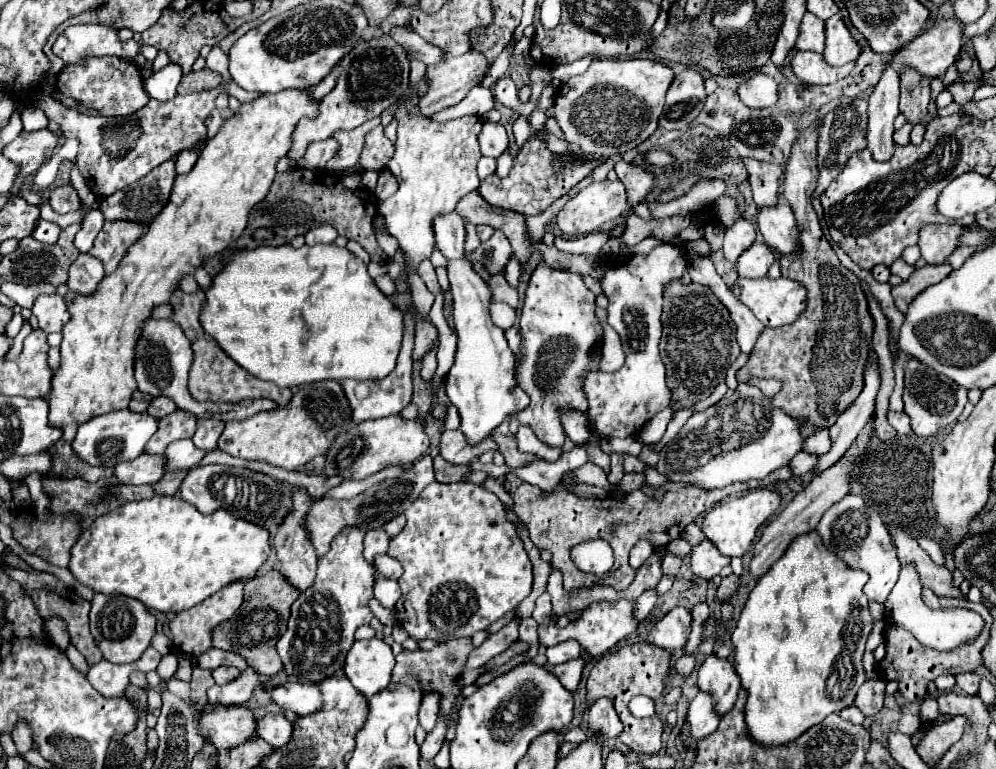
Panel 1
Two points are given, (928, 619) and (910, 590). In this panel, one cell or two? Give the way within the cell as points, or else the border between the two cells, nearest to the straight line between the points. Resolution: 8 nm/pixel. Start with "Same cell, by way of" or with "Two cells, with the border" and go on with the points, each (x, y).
Same cell, by way of (913, 606)

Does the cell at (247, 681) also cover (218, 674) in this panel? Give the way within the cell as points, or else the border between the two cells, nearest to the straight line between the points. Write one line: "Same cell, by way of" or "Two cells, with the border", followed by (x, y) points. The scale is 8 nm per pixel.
Two cells, with the border (216, 685), (224, 685), (230, 683), (232, 680), (235, 680), (241, 674), (241, 671)

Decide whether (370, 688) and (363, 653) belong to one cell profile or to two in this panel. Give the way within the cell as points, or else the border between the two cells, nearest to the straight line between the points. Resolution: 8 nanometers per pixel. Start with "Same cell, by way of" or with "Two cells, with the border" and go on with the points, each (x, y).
Same cell, by way of (364, 671)

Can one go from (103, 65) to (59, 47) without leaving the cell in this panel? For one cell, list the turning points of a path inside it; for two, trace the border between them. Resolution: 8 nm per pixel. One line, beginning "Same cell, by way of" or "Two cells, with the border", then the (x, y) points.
Two cells, with the border (65, 63), (78, 63), (81, 59), (92, 56), (98, 57), (101, 55), (116, 55), (120, 58), (125, 58), (134, 61)

